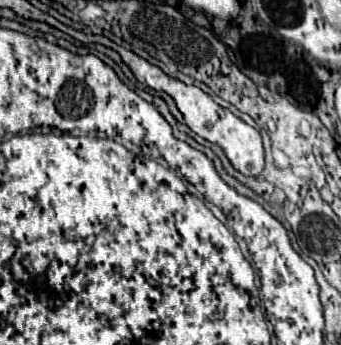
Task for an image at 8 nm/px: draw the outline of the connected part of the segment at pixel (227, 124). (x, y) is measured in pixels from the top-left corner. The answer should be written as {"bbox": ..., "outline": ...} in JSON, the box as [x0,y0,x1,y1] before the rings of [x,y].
{"bbox":[114,44,264,176],"outline":[[[114,44],[114,50],[122,56],[124,64],[130,66],[130,70],[134,72],[134,76],[142,84],[146,84],[146,86],[150,86],[154,90],[168,92],[176,100],[178,110],[184,114],[184,120],[186,120],[188,128],[192,128],[198,136],[206,138],[208,142],[214,142],[214,144],[222,146],[222,150],[226,152],[228,160],[232,162],[232,166],[236,170],[240,170],[246,176],[258,176],[262,172],[262,168],[264,168],[264,148],[262,148],[262,136],[260,136],[260,132],[256,128],[248,126],[244,120],[240,120],[238,116],[234,116],[230,110],[226,110],[222,106],[216,106],[216,102],[206,92],[202,92],[200,88],[186,86],[184,82],[180,82],[180,80],[164,74],[158,66],[146,62],[144,58],[136,56],[134,52],[130,52],[130,50],[126,50],[126,48],[118,46],[118,44]]]}

